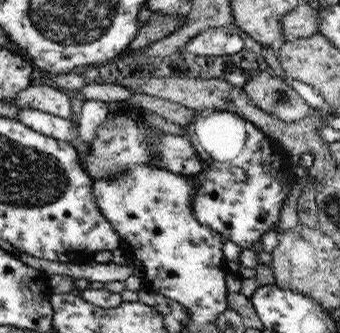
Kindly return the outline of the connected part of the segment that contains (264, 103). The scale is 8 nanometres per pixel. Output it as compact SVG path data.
M271 70L253 71L243 91L257 107L281 121L299 121L309 113L309 104L285 81L273 77Z

